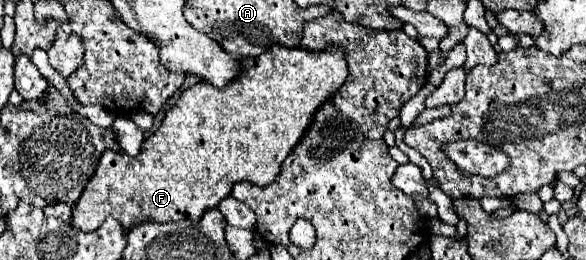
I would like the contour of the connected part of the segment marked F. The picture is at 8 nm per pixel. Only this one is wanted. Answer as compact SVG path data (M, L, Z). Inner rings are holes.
M273 44L267 52L257 58L243 58L243 74L233 80L235 84L223 90L213 88L207 82L197 82L187 88L177 104L167 110L161 126L153 132L139 152L139 156L127 156L125 152L103 152L97 172L87 182L81 198L73 204L71 226L81 232L97 230L107 216L119 220L125 230L135 228L143 220L191 220L199 222L207 208L217 208L227 198L237 182L251 182L255 186L269 186L279 170L285 156L299 142L307 126L311 124L313 112L327 100L347 78L347 62L343 50L329 46L321 52L309 52L305 48L287 48Z

